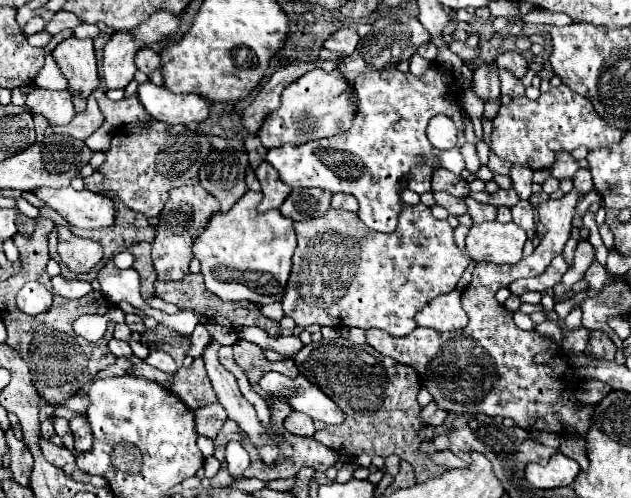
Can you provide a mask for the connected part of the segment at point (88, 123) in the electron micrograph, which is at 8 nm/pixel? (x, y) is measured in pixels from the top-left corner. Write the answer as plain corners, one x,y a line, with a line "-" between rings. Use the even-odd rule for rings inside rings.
90,95
88,97
88,107
86,111
78,113
68,125
64,127
52,127
52,133
62,133
62,135
70,135
74,139
86,139
88,135
92,135
100,125
102,125
104,117
98,109
96,99

